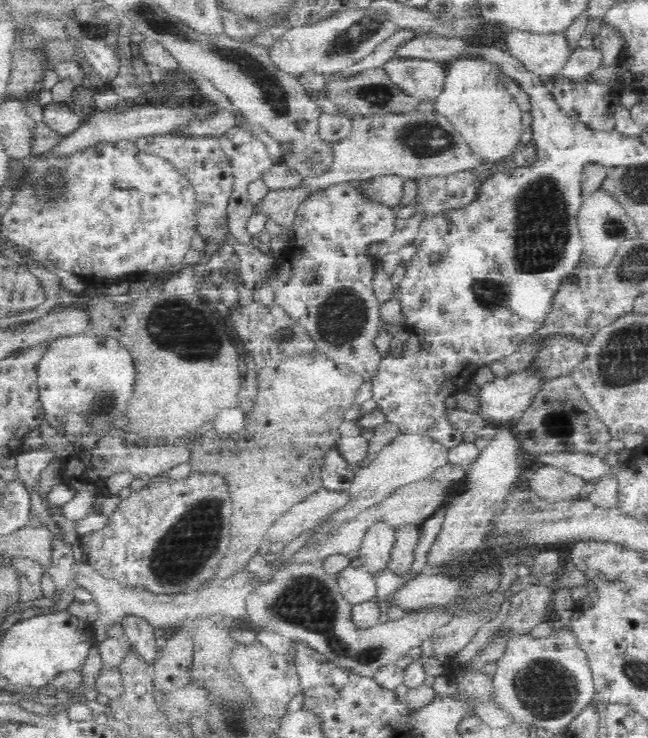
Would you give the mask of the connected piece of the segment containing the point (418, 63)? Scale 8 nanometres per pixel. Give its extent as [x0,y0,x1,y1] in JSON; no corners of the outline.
[385,57,447,104]

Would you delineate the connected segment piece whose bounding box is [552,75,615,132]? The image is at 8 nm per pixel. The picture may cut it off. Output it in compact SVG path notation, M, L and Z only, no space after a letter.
M558 75L552 94L557 106L572 120L598 131L615 129L613 112L605 108L605 94L589 82L572 82Z

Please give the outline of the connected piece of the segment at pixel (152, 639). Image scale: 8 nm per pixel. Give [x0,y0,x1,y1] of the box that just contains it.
[120,616,161,667]

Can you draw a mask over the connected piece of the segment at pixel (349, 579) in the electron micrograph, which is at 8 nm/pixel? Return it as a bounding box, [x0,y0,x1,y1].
[337,566,377,606]

